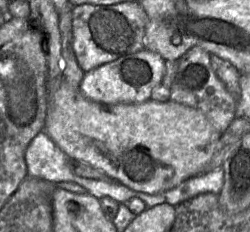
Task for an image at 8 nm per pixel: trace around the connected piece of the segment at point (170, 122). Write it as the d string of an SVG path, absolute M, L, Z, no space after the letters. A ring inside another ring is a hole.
M63 79L61 83L50 96L48 101L48 109L44 125L45 132L52 138L52 140L60 147L60 149L70 158L85 162L92 167L101 170L116 182L131 188L133 190L144 192L147 194L157 194L166 190L172 189L182 183L183 181L202 174L207 168L212 159L214 150L222 134L217 132L212 126L205 114L193 107L168 100L166 103L155 102L151 99L142 103L120 103L120 104L103 104L87 99L82 95L79 88L72 87Z

